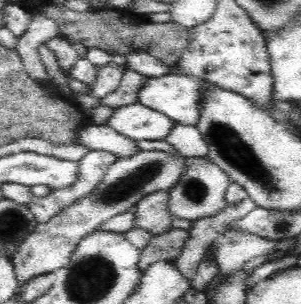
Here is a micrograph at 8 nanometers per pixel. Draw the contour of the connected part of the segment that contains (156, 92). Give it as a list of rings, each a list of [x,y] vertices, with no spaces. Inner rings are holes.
[[[169,73],[163,77],[148,77],[139,93],[139,102],[164,113],[183,125],[196,126],[201,121],[209,82],[194,77]]]

